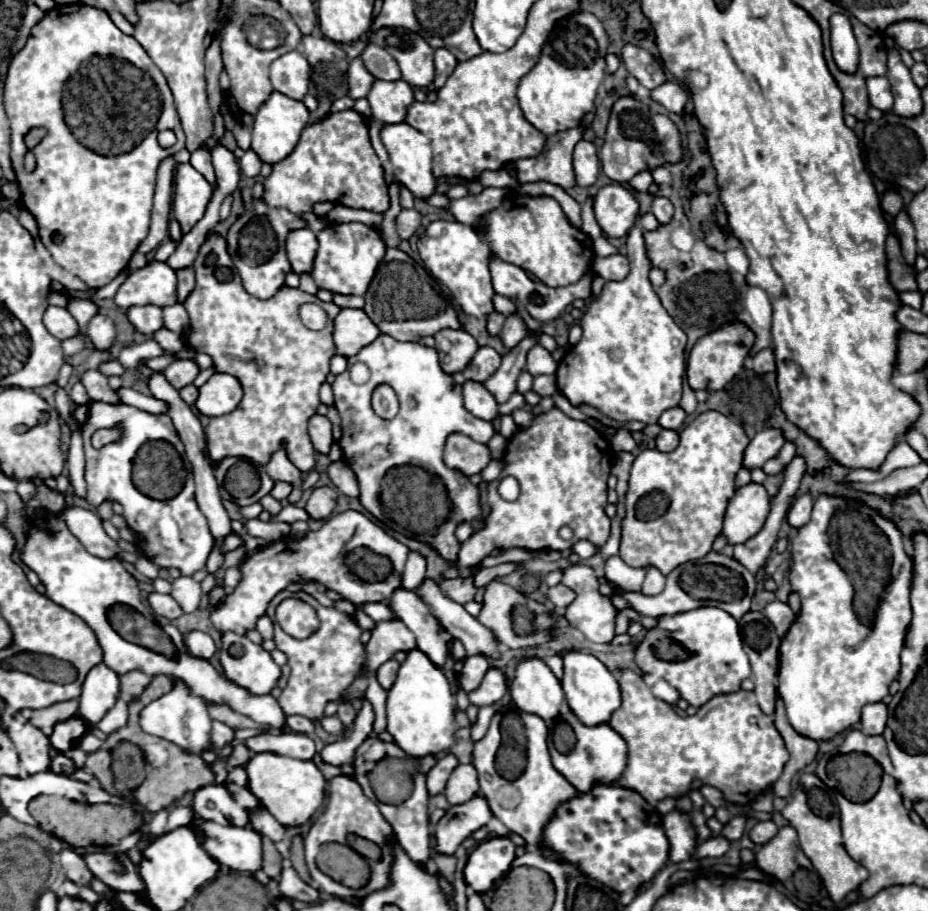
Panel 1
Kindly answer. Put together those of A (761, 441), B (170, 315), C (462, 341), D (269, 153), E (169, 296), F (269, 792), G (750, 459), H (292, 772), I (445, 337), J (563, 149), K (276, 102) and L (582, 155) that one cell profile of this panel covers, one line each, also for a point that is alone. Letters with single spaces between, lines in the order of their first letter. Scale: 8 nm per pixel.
A G
B
C I
D K
E
F H
J
L

